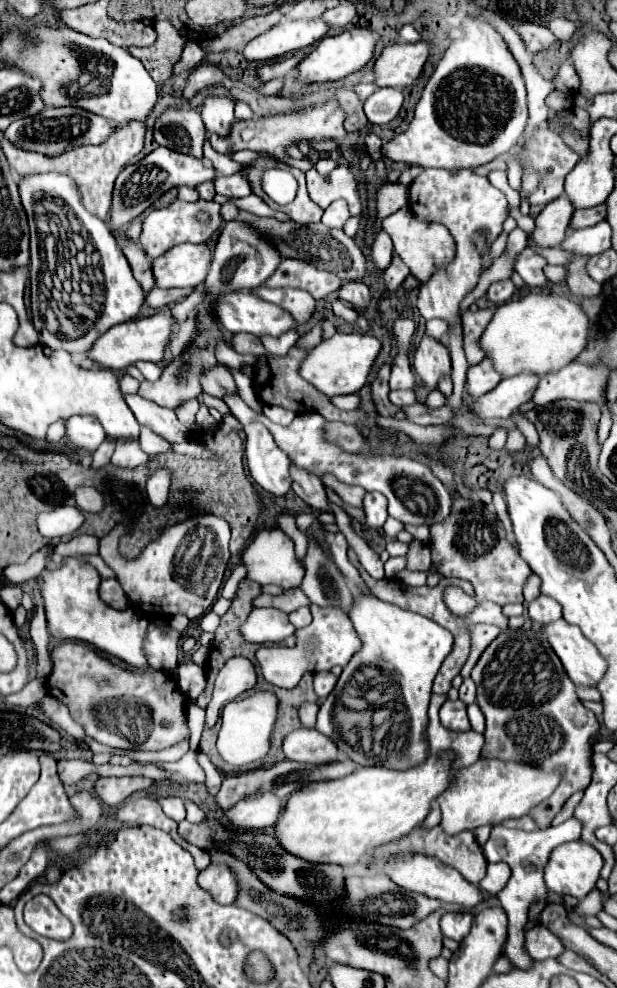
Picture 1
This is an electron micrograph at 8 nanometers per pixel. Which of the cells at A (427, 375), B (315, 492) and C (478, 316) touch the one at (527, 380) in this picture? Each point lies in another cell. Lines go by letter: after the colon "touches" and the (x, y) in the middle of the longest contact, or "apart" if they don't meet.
A: apart
B: apart
C: apart

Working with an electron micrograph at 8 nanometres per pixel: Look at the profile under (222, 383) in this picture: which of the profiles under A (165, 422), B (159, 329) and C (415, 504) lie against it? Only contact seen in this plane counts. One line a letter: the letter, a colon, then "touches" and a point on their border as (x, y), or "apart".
A: apart
B: apart
C: touches (228, 390)

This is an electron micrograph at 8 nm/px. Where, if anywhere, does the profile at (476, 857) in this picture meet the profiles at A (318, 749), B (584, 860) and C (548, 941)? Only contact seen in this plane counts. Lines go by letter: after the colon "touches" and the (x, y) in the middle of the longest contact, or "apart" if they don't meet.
A: apart
B: apart
C: apart

